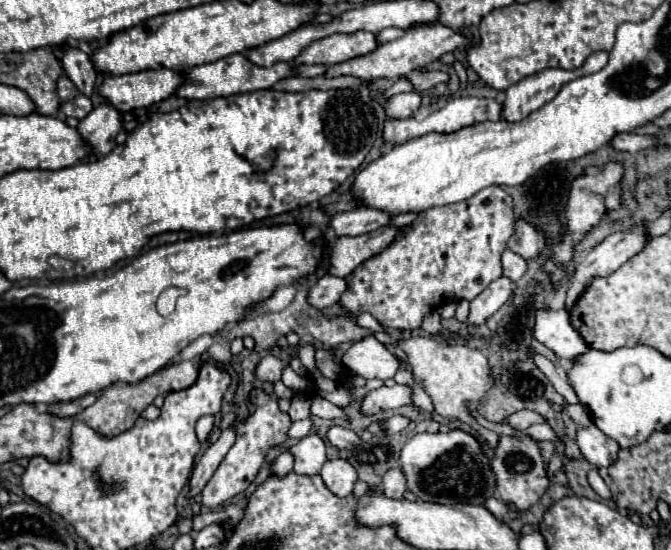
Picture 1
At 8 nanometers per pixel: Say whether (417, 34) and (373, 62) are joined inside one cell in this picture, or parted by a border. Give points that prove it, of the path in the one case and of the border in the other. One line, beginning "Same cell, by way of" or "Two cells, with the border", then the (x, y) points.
Same cell, by way of (411, 47), (383, 53)

